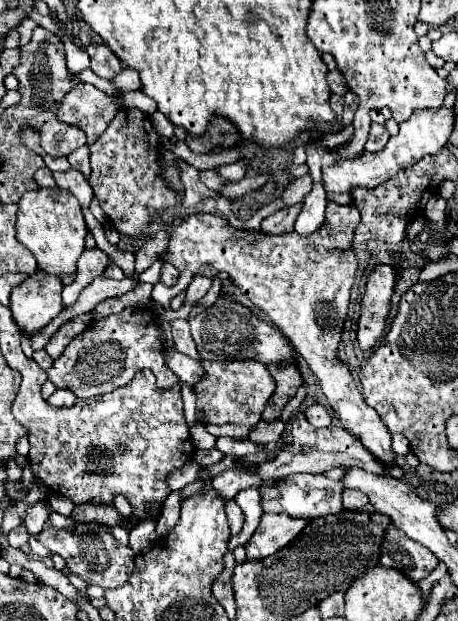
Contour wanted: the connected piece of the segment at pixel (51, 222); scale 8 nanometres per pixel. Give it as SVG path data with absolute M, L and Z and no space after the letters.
M40 188L26 192L20 198L18 208L20 210L16 220L16 238L34 254L38 270L54 276L76 274L76 262L86 250L84 238L88 234L78 200L68 190Z

